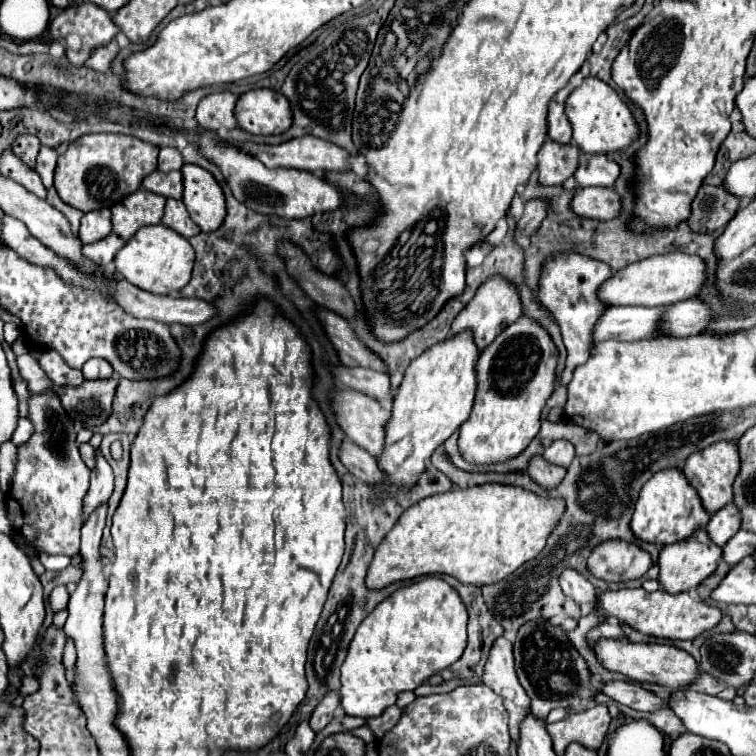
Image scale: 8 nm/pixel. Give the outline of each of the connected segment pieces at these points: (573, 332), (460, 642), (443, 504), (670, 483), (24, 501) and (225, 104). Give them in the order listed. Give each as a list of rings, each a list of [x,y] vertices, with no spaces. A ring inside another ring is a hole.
[[[562,253],[546,261],[542,277],[540,277],[540,287],[538,287],[538,299],[546,309],[552,311],[554,319],[558,321],[566,345],[567,358],[565,369],[560,377],[561,383],[567,386],[573,377],[573,371],[582,365],[594,347],[594,327],[602,313],[610,307],[602,299],[598,299],[598,287],[612,277],[610,265],[598,259],[590,259],[582,253]]]
[[[424,577],[412,585],[396,589],[390,597],[374,607],[368,615],[368,623],[360,623],[356,635],[348,647],[348,655],[342,663],[342,709],[348,715],[376,717],[386,707],[396,703],[400,691],[414,691],[432,673],[450,667],[466,649],[466,625],[468,613],[462,597],[440,577]]]
[[[484,483],[468,489],[452,489],[434,497],[426,497],[416,505],[408,507],[394,525],[394,529],[378,545],[366,581],[372,589],[386,587],[394,581],[434,573],[452,575],[466,585],[486,585],[502,581],[506,575],[514,573],[522,563],[534,559],[544,549],[550,533],[562,519],[564,511],[566,501],[562,501],[562,497],[546,497],[534,491],[526,491],[520,485],[502,483]]]
[[[664,469],[642,487],[630,521],[630,529],[634,537],[646,543],[668,545],[690,537],[698,527],[704,527],[708,519],[710,515],[704,511],[698,493],[694,493],[694,489],[688,485],[684,473],[678,469]]]
[[[54,389],[30,393],[28,417],[34,423],[32,437],[18,445],[16,473],[6,493],[6,515],[16,533],[38,555],[68,555],[80,551],[80,527],[84,517],[84,497],[88,493],[90,469],[82,461],[76,445],[76,429],[64,411]]]
[[[212,93],[206,95],[196,109],[196,121],[202,129],[210,131],[230,131],[236,127],[234,103],[238,95],[234,93]]]

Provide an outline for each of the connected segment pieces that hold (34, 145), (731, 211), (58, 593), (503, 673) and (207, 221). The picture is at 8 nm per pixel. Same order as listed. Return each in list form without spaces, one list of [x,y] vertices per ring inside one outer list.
[[[22,133],[12,143],[12,149],[14,149],[14,153],[18,153],[18,157],[22,157],[22,161],[26,161],[26,165],[34,165],[38,149],[40,149],[40,141],[36,135]]]
[[[702,185],[692,201],[692,213],[688,223],[694,231],[720,233],[736,215],[740,201],[742,199],[728,193],[724,185]]]
[[[54,587],[54,591],[50,593],[50,607],[52,607],[52,611],[56,613],[56,611],[60,611],[60,609],[64,609],[66,605],[68,605],[68,591],[66,591],[66,587]]]
[[[504,635],[498,637],[490,649],[490,657],[482,673],[482,683],[504,699],[504,705],[510,713],[510,735],[514,741],[518,741],[518,725],[526,715],[530,699],[514,671],[512,643]]]
[[[182,165],[182,183],[184,183],[184,205],[190,213],[190,219],[202,231],[216,231],[224,217],[224,193],[212,173],[198,165]]]

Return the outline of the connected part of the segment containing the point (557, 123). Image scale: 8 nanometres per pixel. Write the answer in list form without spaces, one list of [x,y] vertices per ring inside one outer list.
[[[564,87],[560,89],[552,101],[550,101],[550,111],[548,111],[548,137],[558,141],[558,143],[570,143],[572,141],[572,127],[564,111],[564,103],[570,95],[570,89]]]

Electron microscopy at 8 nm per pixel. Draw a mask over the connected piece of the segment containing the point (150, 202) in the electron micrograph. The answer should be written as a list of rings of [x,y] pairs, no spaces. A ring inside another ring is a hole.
[[[138,189],[112,207],[112,231],[128,241],[140,227],[160,223],[164,203],[166,197]]]

